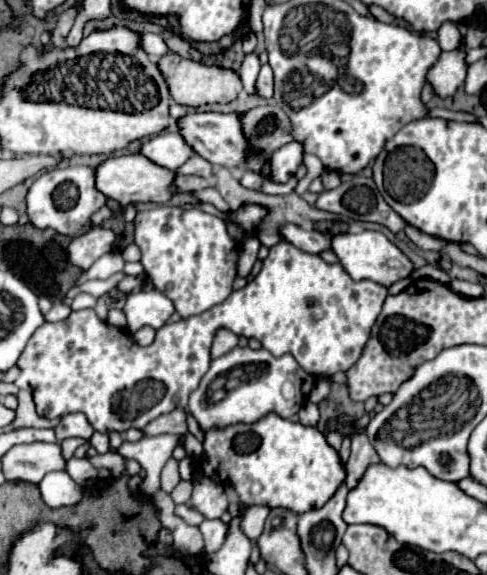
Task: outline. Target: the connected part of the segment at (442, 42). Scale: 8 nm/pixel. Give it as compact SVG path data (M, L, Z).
M444 22L437 31L437 41L442 51L452 51L458 48L462 43L462 36L457 24Z

